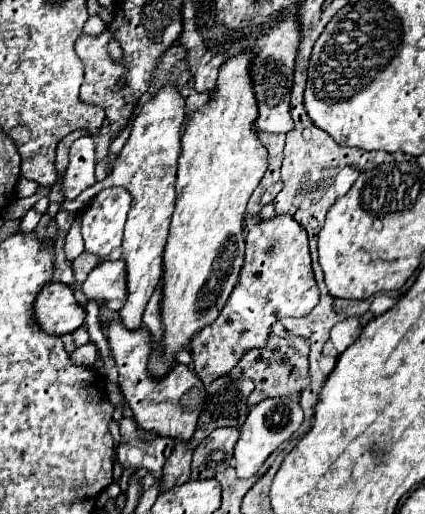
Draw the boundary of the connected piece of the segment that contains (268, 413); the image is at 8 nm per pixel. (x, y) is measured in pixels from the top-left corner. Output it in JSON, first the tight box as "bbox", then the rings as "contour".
{"bbox":[234,397,302,479],"contour":[[[274,397],[274,399],[266,399],[262,403],[258,403],[248,413],[248,417],[240,429],[240,439],[234,449],[236,475],[240,479],[252,477],[262,467],[262,463],[268,459],[268,455],[272,451],[276,451],[286,439],[292,437],[292,433],[300,427],[300,423],[302,423],[302,409],[300,409],[298,401],[292,397],[280,397],[280,399]]]}

